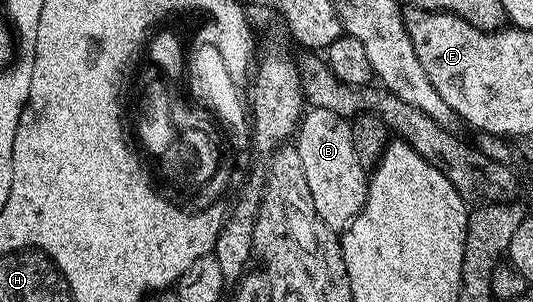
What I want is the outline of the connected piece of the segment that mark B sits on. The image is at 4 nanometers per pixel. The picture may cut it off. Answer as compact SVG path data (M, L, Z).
M307 108L296 130L296 148L300 164L304 167L304 179L308 179L308 191L312 191L312 203L316 203L316 215L335 231L344 231L356 219L366 202L367 170L352 151L350 121L336 115L336 111Z

